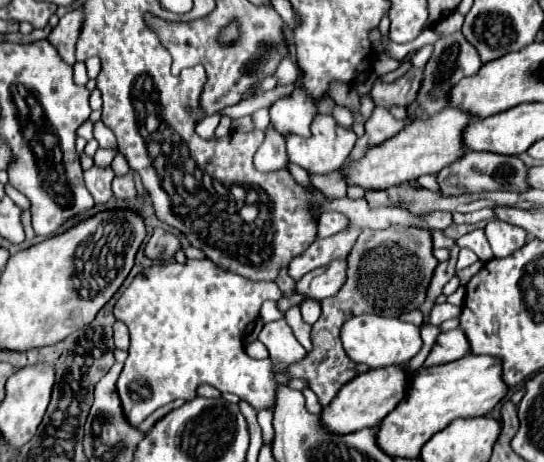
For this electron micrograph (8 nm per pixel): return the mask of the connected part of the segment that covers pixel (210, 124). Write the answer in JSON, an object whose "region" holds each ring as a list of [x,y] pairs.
{"region":[[[219,113],[205,117],[205,119],[202,119],[196,127],[197,134],[200,137],[203,137],[203,139],[210,139],[214,135],[220,119],[221,116]]]}

